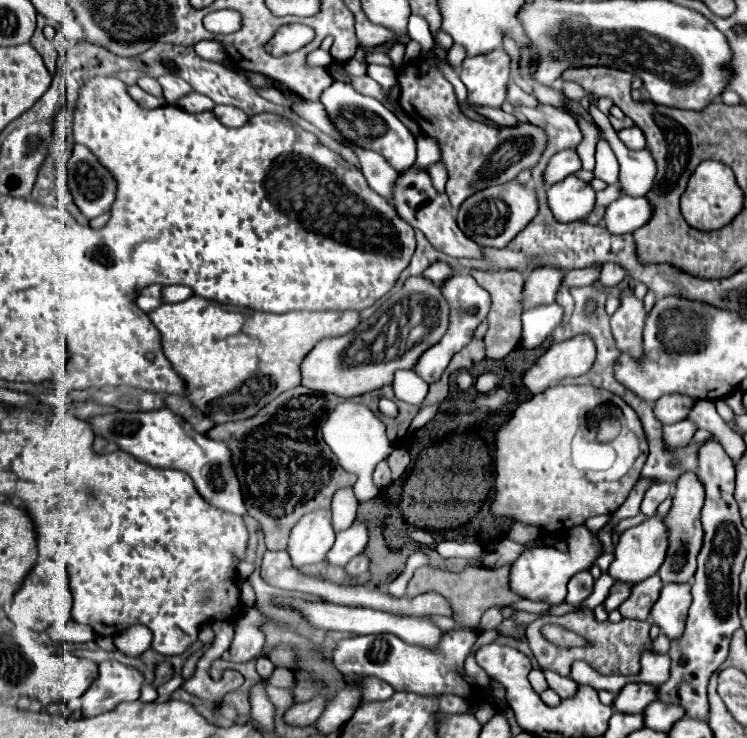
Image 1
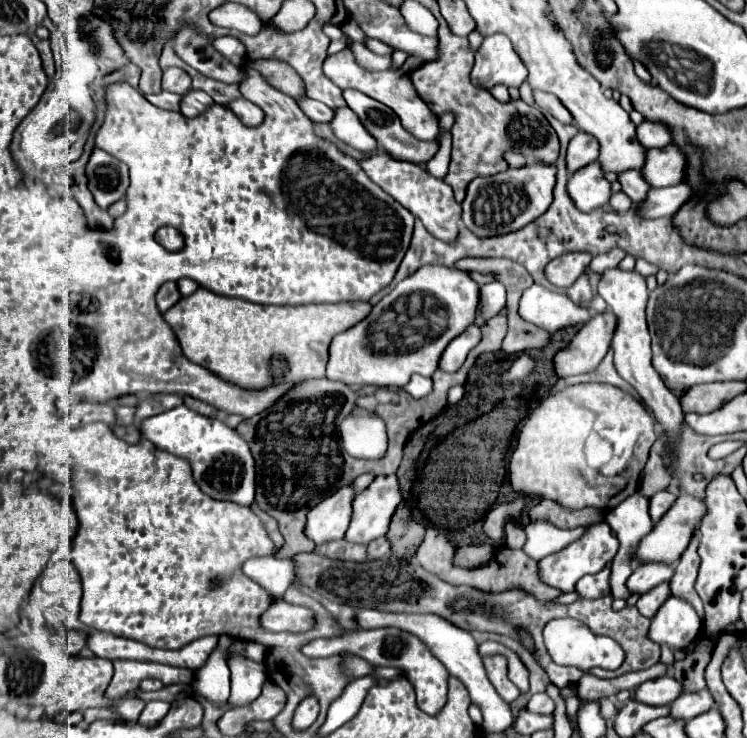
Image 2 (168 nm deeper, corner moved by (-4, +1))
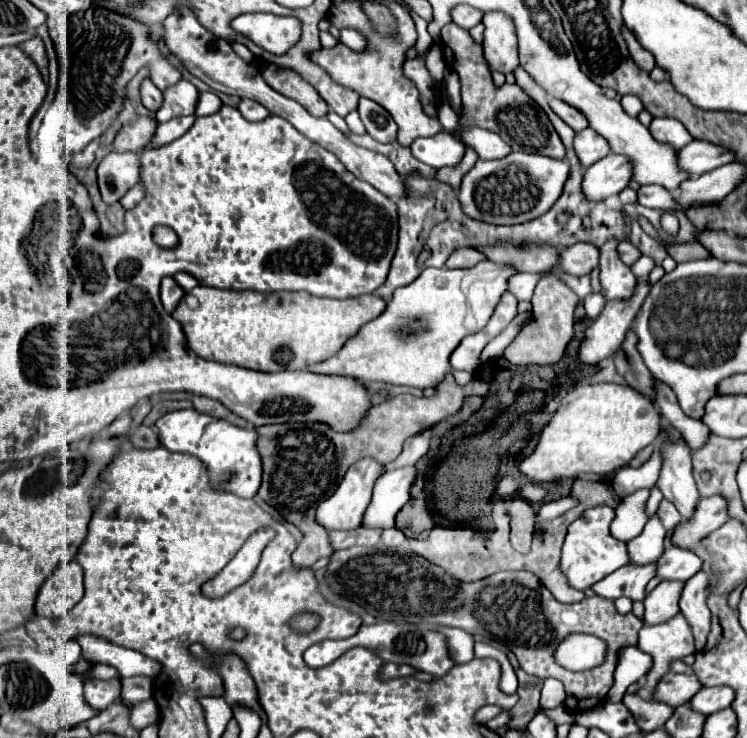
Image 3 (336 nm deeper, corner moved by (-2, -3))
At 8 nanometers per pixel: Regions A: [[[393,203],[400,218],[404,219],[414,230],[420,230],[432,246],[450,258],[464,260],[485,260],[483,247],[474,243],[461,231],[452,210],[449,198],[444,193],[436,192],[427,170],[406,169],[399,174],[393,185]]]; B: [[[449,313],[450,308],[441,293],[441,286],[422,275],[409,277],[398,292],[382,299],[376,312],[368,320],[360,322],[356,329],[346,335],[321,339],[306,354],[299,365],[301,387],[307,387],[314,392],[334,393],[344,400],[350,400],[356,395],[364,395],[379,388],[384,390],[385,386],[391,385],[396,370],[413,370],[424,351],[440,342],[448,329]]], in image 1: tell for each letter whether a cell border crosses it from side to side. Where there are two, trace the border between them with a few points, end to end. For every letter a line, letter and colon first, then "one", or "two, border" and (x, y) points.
A: one
B: one

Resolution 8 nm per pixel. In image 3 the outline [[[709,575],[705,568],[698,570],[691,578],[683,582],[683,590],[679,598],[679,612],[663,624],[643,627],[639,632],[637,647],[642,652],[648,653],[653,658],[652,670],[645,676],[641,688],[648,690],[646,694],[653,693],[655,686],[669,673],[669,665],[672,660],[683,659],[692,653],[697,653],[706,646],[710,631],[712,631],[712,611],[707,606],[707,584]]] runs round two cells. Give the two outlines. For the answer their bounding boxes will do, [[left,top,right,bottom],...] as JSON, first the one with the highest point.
[[679,568,712,651],[637,611,697,695]]

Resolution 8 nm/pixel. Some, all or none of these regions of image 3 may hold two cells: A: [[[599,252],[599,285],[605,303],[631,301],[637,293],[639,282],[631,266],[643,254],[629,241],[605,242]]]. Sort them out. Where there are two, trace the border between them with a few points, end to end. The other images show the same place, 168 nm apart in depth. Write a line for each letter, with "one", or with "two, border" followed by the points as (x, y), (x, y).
A: two, border (619, 242), (616, 245), (616, 252), (630, 267)

